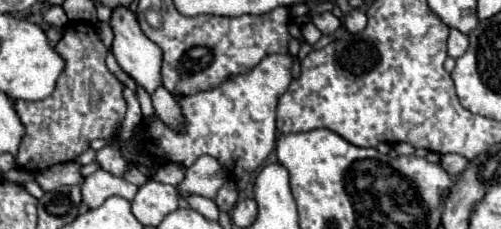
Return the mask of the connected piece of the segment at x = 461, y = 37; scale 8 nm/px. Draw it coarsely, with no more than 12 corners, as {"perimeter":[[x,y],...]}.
{"perimeter":[[449,29],[449,55],[459,59],[469,47],[469,35]]}

